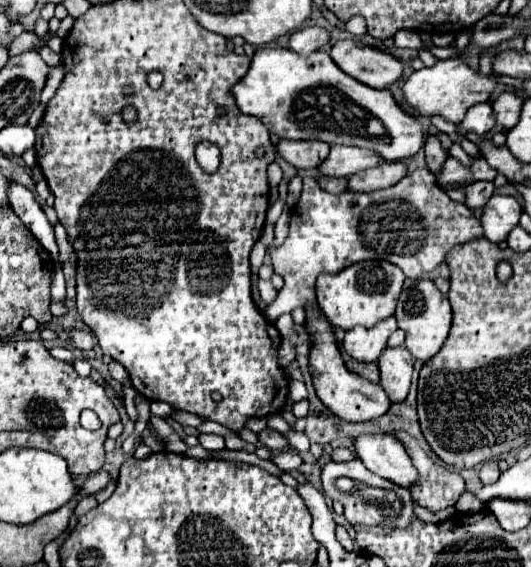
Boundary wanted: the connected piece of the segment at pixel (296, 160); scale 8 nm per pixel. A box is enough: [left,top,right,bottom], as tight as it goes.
[276,140,330,170]

